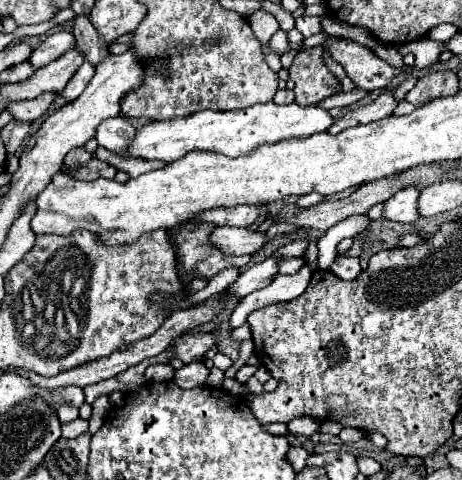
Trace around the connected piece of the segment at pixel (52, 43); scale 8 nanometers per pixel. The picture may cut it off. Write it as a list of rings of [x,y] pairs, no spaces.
[[[54,32],[54,34],[46,36],[38,48],[34,48],[34,52],[30,56],[30,64],[34,68],[42,68],[42,66],[58,60],[58,56],[62,56],[64,52],[68,52],[74,46],[76,46],[76,40],[74,40],[72,32]]]

